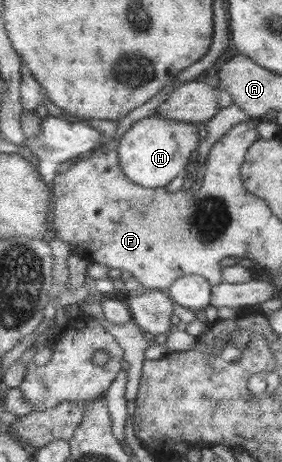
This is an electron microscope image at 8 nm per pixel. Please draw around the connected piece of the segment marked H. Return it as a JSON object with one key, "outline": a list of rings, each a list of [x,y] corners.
{"outline":[[[158,113],[142,118],[125,132],[116,149],[120,169],[128,179],[141,186],[168,186],[172,179],[183,173],[192,153],[199,146],[199,136],[194,123],[162,119]]]}

